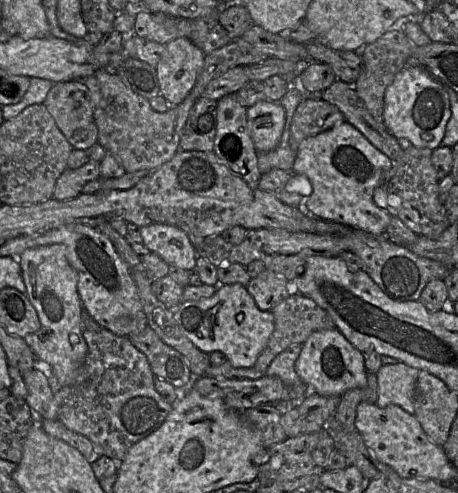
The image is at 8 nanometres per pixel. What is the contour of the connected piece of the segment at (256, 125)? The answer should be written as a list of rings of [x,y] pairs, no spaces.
[[[259,101],[247,109],[249,131],[259,153],[275,149],[285,127],[285,110],[279,102]]]

